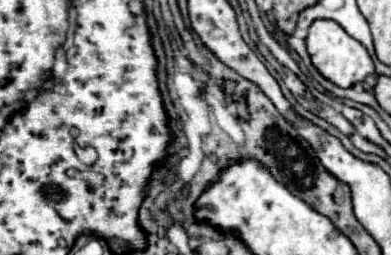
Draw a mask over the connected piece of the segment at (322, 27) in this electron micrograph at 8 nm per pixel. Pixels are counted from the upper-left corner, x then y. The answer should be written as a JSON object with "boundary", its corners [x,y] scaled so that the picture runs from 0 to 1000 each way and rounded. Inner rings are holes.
{"boundary":[[[808,78],[788,110],[783,180],[788,180],[788,212],[798,227],[803,267],[870,345],[895,345],[926,322],[941,290],[957,290],[957,243],[946,212],[936,204],[936,188],[916,157],[905,157],[895,133],[885,133],[885,118],[854,78]]]}

